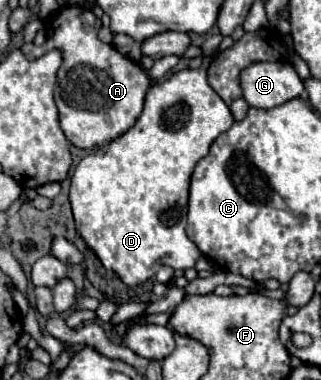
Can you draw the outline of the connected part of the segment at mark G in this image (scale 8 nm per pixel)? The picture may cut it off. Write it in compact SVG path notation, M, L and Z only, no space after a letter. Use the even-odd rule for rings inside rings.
M255 62L239 76L243 98L253 108L273 108L291 98L305 96L305 88L295 68L283 62Z

